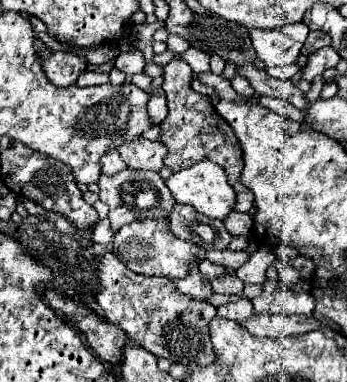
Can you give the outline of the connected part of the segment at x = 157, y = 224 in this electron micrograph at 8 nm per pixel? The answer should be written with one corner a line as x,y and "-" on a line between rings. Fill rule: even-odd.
143,219
133,221
125,227
121,227
113,237
113,253
115,257
125,263
133,273
139,275
161,275
169,279
185,277
185,271
189,269
189,263
197,257
197,245
177,239
171,231
165,219

